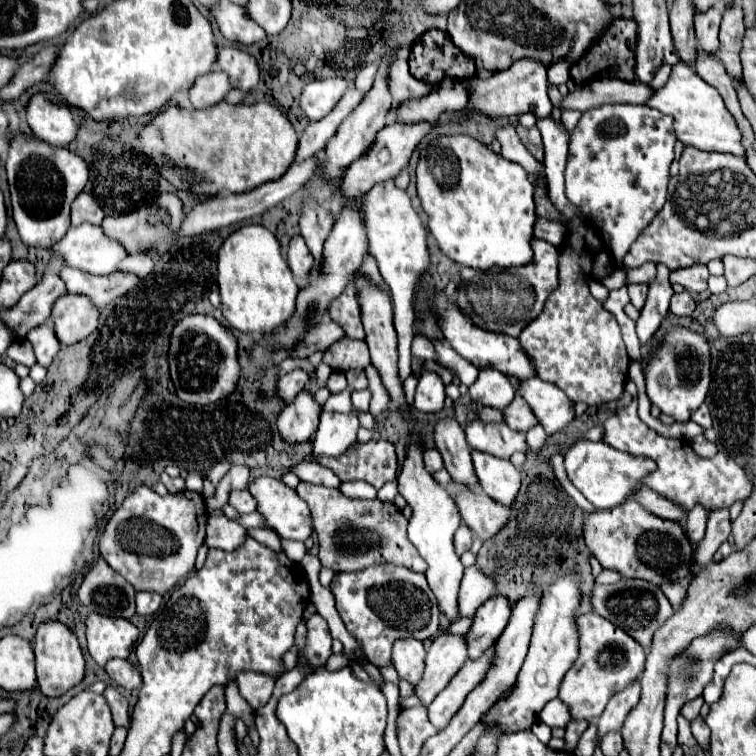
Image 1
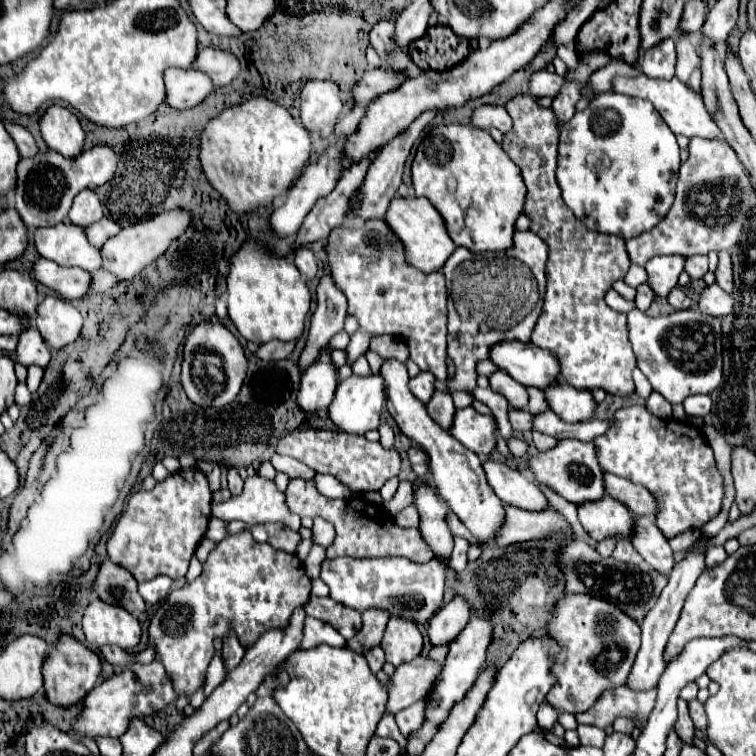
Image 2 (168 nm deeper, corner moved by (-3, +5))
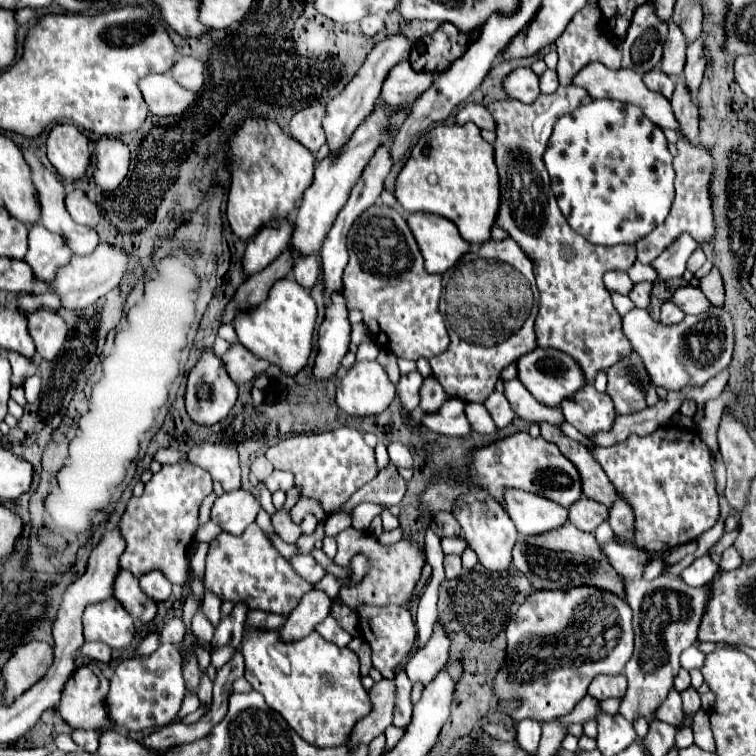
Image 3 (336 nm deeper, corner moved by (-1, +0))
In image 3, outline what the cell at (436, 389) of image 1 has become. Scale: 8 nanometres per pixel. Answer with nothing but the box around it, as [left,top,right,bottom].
[398,371,422,411]

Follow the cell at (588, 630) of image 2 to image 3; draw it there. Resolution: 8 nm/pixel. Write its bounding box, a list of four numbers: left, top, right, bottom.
[494,589,634,723]

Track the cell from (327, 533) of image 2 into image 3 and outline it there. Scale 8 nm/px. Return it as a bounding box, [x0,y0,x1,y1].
[324,513,350,537]

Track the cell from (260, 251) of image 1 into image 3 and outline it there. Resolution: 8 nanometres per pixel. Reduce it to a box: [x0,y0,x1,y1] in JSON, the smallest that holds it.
[232,277,316,375]

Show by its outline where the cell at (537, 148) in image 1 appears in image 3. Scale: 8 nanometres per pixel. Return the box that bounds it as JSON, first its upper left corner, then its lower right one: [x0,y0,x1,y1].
[488,85,636,385]

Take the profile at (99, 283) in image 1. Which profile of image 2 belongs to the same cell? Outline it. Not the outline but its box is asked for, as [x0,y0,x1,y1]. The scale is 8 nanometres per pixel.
[32,258,90,300]

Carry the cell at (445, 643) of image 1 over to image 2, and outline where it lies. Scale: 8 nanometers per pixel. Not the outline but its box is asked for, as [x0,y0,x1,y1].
[384,656,442,714]

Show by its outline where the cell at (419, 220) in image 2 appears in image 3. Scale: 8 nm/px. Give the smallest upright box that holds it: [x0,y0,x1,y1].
[404,213,470,273]

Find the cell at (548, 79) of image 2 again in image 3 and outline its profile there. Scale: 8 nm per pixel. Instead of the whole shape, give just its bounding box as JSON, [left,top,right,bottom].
[504,69,538,103]

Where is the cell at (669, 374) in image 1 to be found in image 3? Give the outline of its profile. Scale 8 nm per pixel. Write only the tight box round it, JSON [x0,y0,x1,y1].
[622,307,734,391]

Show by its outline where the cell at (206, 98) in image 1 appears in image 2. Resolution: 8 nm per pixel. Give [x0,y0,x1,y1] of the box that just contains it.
[164,68,214,110]

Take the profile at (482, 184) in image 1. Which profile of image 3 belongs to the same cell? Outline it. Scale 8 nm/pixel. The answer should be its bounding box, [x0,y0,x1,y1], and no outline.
[396,123,500,245]

